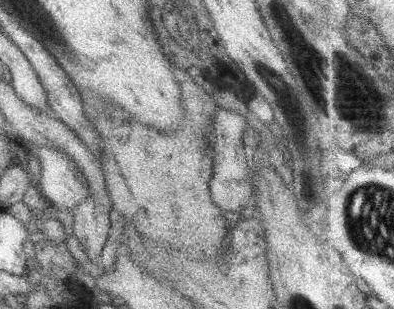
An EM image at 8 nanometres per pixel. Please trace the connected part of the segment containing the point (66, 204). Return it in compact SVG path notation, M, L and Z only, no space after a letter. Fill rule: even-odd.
M38 147L36 155L31 155L31 157L35 157L41 164L41 172L35 181L41 194L53 207L69 213L89 197L87 181L82 175L80 168L76 167L70 157L64 155L61 151L48 149L47 147Z

